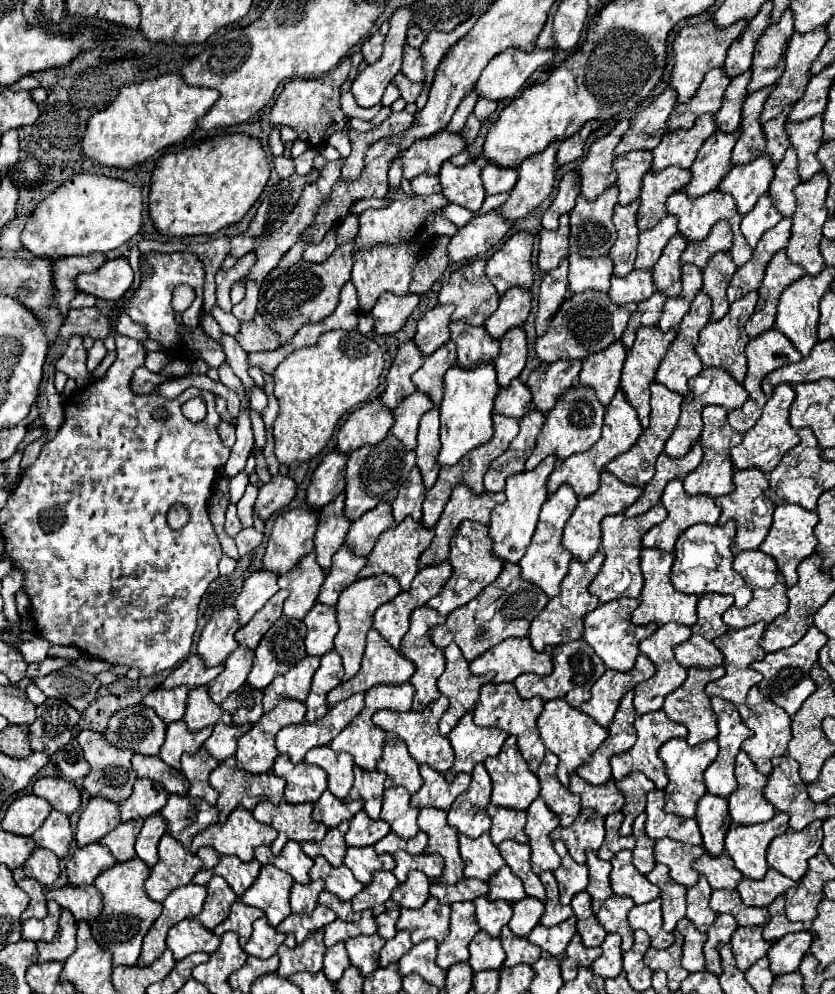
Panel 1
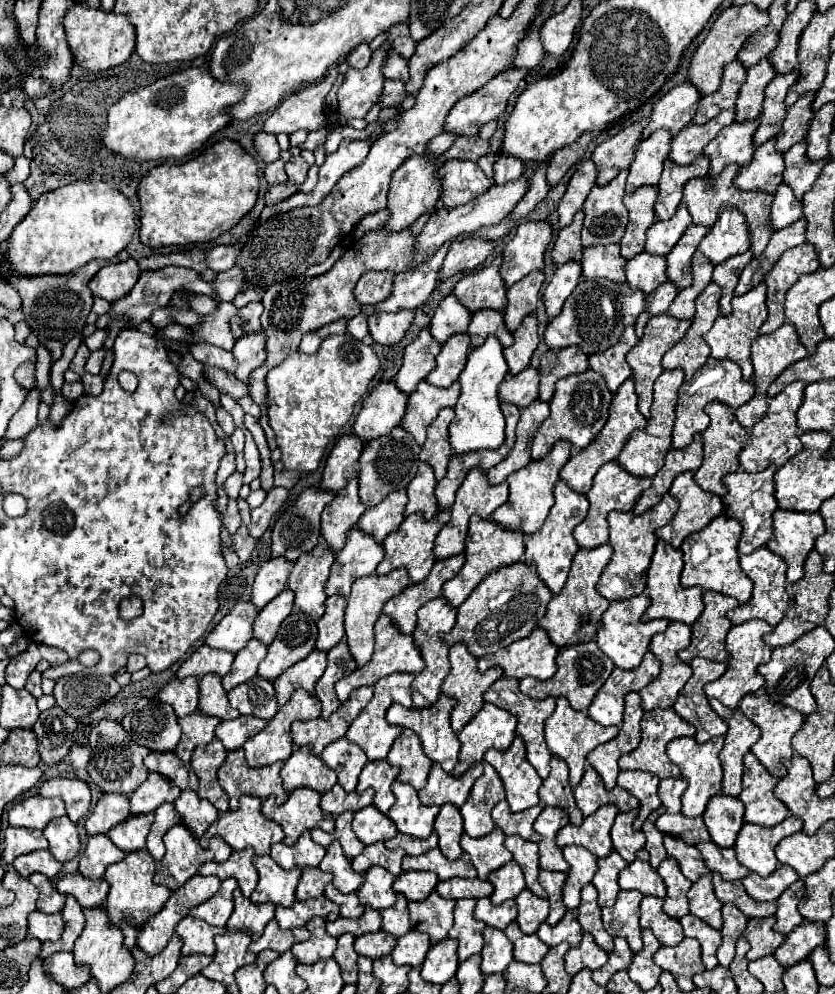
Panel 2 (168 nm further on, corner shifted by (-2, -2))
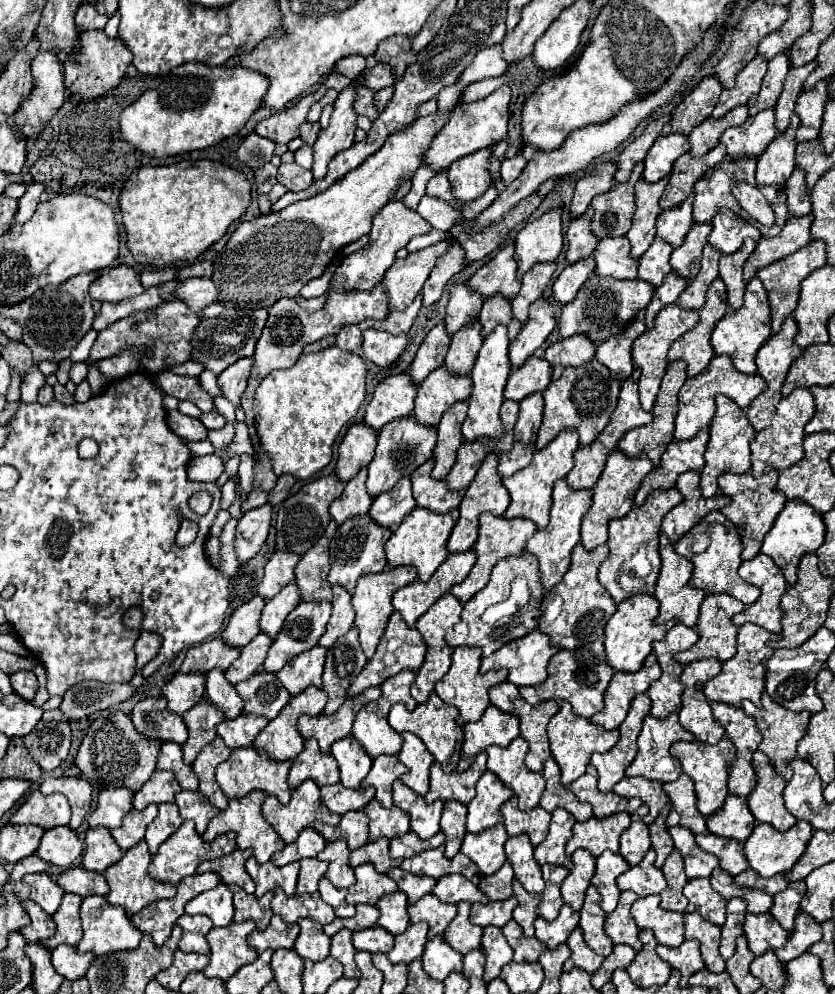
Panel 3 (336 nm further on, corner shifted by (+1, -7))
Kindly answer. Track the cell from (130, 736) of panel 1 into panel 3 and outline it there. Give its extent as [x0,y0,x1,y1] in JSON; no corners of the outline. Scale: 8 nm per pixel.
[132,698,188,744]

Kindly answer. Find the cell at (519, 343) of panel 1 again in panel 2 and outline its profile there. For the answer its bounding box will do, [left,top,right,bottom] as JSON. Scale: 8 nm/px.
[505,315,539,375]

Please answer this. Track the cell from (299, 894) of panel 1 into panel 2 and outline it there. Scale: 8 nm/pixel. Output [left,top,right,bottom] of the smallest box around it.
[297,869,331,901]

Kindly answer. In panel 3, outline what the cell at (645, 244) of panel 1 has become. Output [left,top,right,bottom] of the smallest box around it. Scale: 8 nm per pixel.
[658,194,694,248]

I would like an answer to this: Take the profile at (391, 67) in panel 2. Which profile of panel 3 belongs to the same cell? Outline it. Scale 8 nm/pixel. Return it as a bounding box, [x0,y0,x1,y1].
[358,64,394,92]

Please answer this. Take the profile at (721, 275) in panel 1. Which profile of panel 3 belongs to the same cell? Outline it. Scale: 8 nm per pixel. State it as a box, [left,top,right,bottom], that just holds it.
[720,238,756,310]

